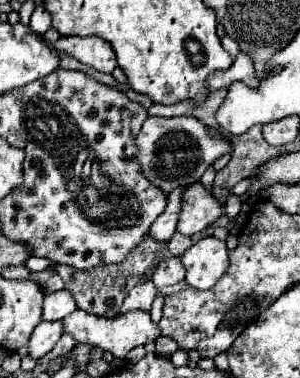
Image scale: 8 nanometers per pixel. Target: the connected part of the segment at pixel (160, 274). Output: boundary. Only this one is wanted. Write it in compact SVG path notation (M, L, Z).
M175 256L175 258L167 258L163 260L155 272L153 272L153 284L157 288L163 288L163 286L171 286L171 284L177 284L185 278L185 266L181 264L181 260Z

